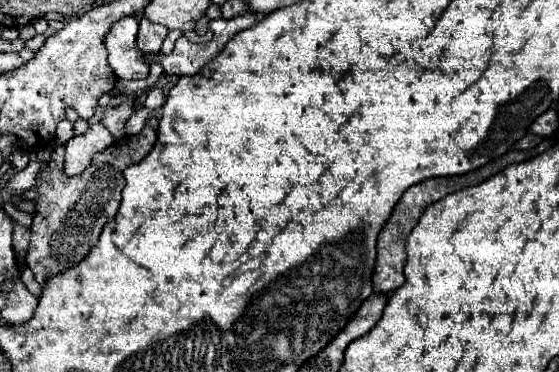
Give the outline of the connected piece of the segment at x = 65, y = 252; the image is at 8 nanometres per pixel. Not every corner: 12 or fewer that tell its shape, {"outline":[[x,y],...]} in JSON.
{"outline":[[159,120],[77,176],[57,144],[39,176],[27,266],[39,284],[85,258],[117,214],[123,170]]}

